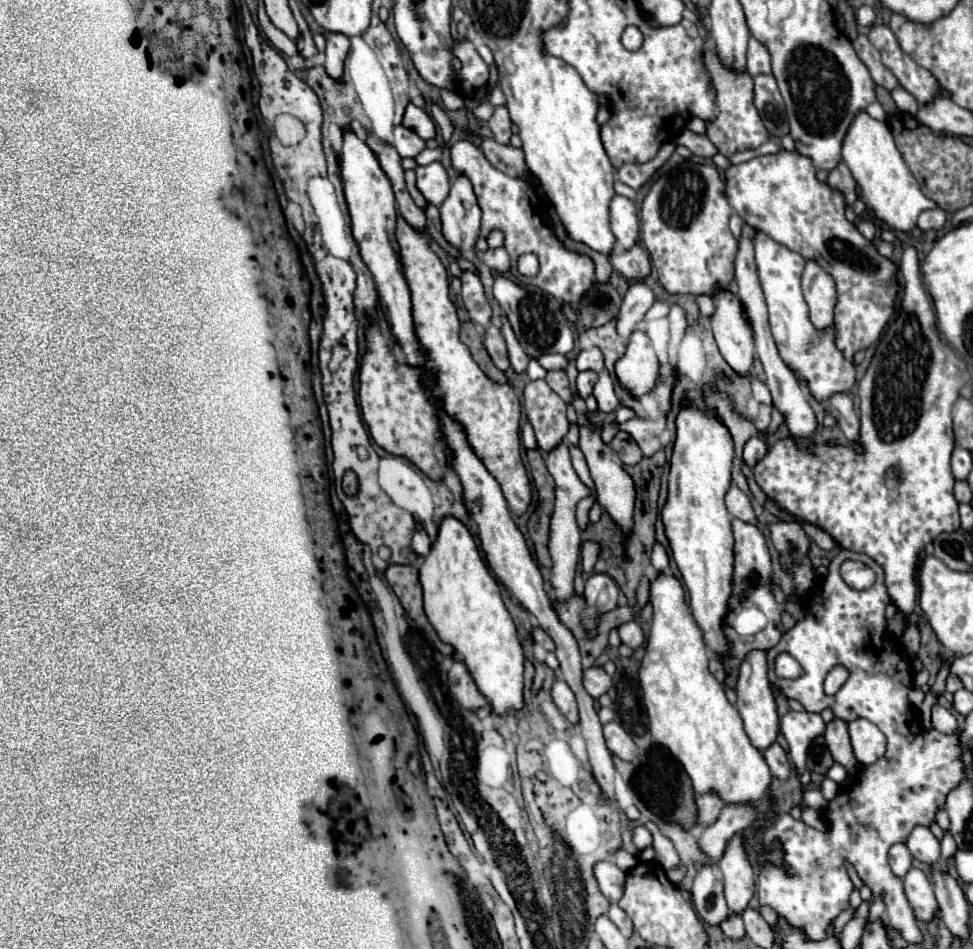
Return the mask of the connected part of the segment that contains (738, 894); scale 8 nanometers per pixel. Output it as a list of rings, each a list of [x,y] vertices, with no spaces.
[[[741,832],[729,838],[719,860],[719,870],[725,884],[727,906],[731,912],[741,914],[755,892],[755,874],[745,850],[745,836]]]

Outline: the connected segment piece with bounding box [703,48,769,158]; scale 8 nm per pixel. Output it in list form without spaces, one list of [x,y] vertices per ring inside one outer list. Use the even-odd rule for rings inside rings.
[[[707,48],[703,50],[703,64],[705,64],[705,72],[709,74],[709,84],[715,88],[715,112],[717,112],[717,116],[707,122],[707,138],[727,158],[731,158],[735,152],[741,150],[759,148],[769,138],[769,132],[765,130],[761,116],[753,104],[755,98],[753,76],[747,70],[727,68],[719,60],[719,56]]]

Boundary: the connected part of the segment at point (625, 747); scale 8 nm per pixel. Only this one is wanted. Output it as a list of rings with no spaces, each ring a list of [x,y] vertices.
[[[609,722],[603,726],[603,732],[605,732],[605,742],[607,742],[607,748],[619,756],[621,760],[625,762],[631,762],[633,758],[639,756],[639,748],[635,746],[635,742],[631,740],[631,736],[623,730],[623,726],[619,726],[617,722]]]

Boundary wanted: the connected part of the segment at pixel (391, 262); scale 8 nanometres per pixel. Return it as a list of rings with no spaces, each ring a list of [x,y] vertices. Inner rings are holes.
[[[343,130],[343,148],[341,148],[341,156],[339,156],[339,176],[343,182],[343,192],[345,192],[347,208],[351,214],[353,236],[359,244],[363,262],[367,264],[367,268],[373,274],[379,296],[383,296],[383,308],[385,308],[385,316],[391,324],[391,332],[397,338],[407,364],[421,366],[423,352],[413,336],[411,296],[409,296],[409,288],[403,280],[399,246],[395,244],[397,212],[395,212],[395,196],[391,192],[391,182],[387,180],[387,174],[383,172],[373,150],[353,130]]]

